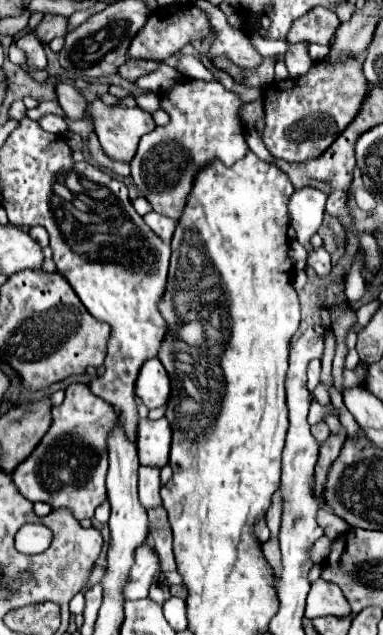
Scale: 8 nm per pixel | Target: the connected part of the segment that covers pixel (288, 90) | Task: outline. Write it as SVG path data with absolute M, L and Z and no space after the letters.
M359 58L347 60L345 64L339 64L339 66L317 62L301 78L271 84L271 88L267 88L265 92L265 128L261 132L267 150L275 158L283 158L287 162L305 162L305 160L319 158L337 140L343 128L347 128L347 124L355 118L355 112L363 102L363 96L367 92L367 80L363 76L361 64L363 60Z

